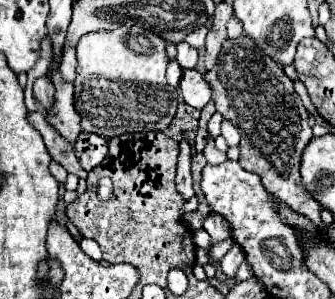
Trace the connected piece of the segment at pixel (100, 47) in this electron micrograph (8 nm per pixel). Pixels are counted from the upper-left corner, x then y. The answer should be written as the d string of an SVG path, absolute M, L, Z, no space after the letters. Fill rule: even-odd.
M120 26L116 30L88 32L80 38L76 46L78 76L74 82L74 106L80 114L80 126L84 132L94 132L106 140L126 134L126 132L146 132L146 130L166 130L176 114L178 92L166 82L168 58L164 54L166 42L150 30L130 30Z

